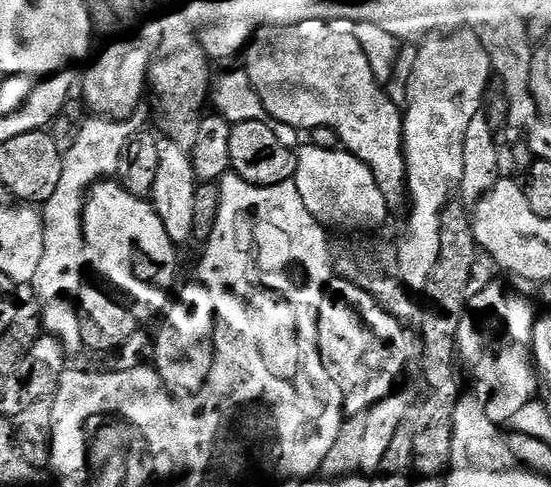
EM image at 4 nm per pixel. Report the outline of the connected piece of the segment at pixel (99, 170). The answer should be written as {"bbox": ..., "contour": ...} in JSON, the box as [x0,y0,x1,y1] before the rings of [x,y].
{"bbox":[32,116,128,356],"contour":[[[90,116],[80,127],[77,143],[67,155],[62,156],[60,184],[40,210],[44,224],[44,256],[40,256],[40,264],[36,267],[32,283],[34,294],[42,305],[40,317],[43,331],[49,337],[60,340],[70,356],[83,353],[84,350],[78,315],[78,297],[84,285],[82,273],[88,270],[82,213],[90,191],[99,182],[113,179],[117,175],[128,141],[127,127],[121,122]]]}

